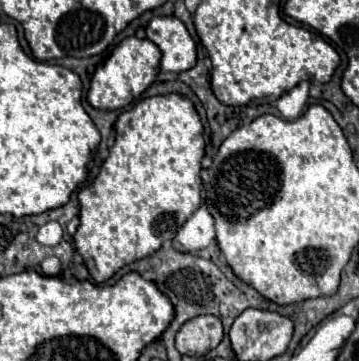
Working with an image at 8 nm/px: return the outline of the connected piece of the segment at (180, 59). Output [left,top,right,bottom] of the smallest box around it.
[146,16,196,72]

